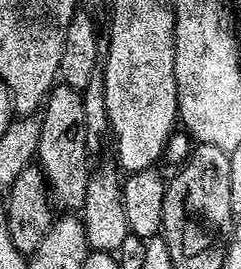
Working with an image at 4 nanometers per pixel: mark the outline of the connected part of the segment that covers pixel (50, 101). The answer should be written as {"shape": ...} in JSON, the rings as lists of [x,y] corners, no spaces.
{"shape":[[[56,83],[47,100],[41,106],[41,139],[37,164],[47,180],[52,206],[59,211],[79,211],[85,203],[85,191],[89,187],[92,170],[87,169],[87,136],[85,103],[80,90],[62,83]]]}

